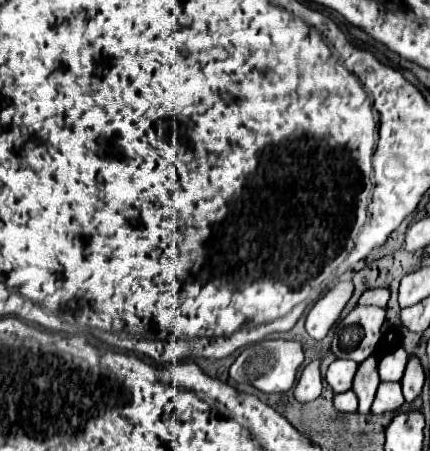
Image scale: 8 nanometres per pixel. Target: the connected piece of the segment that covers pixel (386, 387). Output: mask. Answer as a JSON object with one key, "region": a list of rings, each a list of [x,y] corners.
{"region":[[[382,382],[378,386],[378,392],[376,392],[376,398],[374,398],[374,404],[372,404],[372,414],[396,412],[402,404],[404,404],[404,396],[402,396],[400,382],[394,382],[394,384]]]}

